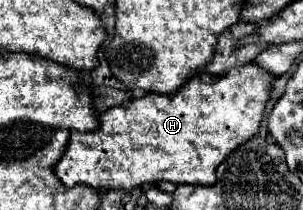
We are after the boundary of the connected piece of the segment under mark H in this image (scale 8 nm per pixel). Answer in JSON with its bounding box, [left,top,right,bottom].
[54,64,274,190]

